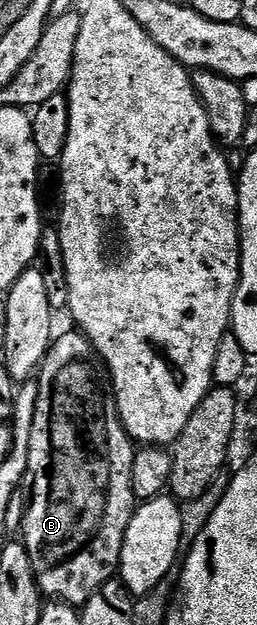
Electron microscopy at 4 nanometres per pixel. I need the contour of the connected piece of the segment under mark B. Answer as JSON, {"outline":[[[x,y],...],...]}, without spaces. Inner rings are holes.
{"outline":[[[71,329],[64,336],[57,338],[49,349],[44,359],[44,366],[38,372],[40,396],[38,397],[38,409],[34,413],[34,429],[30,433],[30,457],[28,458],[28,479],[32,483],[32,491],[27,496],[27,510],[24,512],[22,526],[22,542],[29,553],[31,565],[35,573],[36,582],[40,592],[47,598],[67,603],[69,606],[82,607],[86,600],[98,591],[104,583],[115,578],[119,570],[120,554],[124,544],[124,534],[132,520],[134,500],[132,498],[132,462],[136,456],[134,440],[128,436],[126,429],[120,420],[116,393],[112,389],[112,380],[105,367],[103,359],[94,349],[94,345],[79,330]]]}

